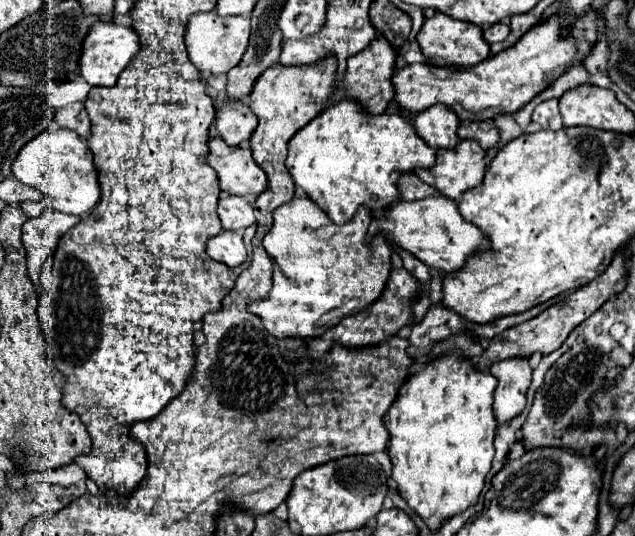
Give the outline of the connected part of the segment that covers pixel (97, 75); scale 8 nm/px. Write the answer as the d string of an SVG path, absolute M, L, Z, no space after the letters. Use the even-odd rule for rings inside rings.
M115 20L97 22L85 38L85 52L81 54L81 76L93 86L113 86L119 74L139 52L139 36L131 26L121 26Z

